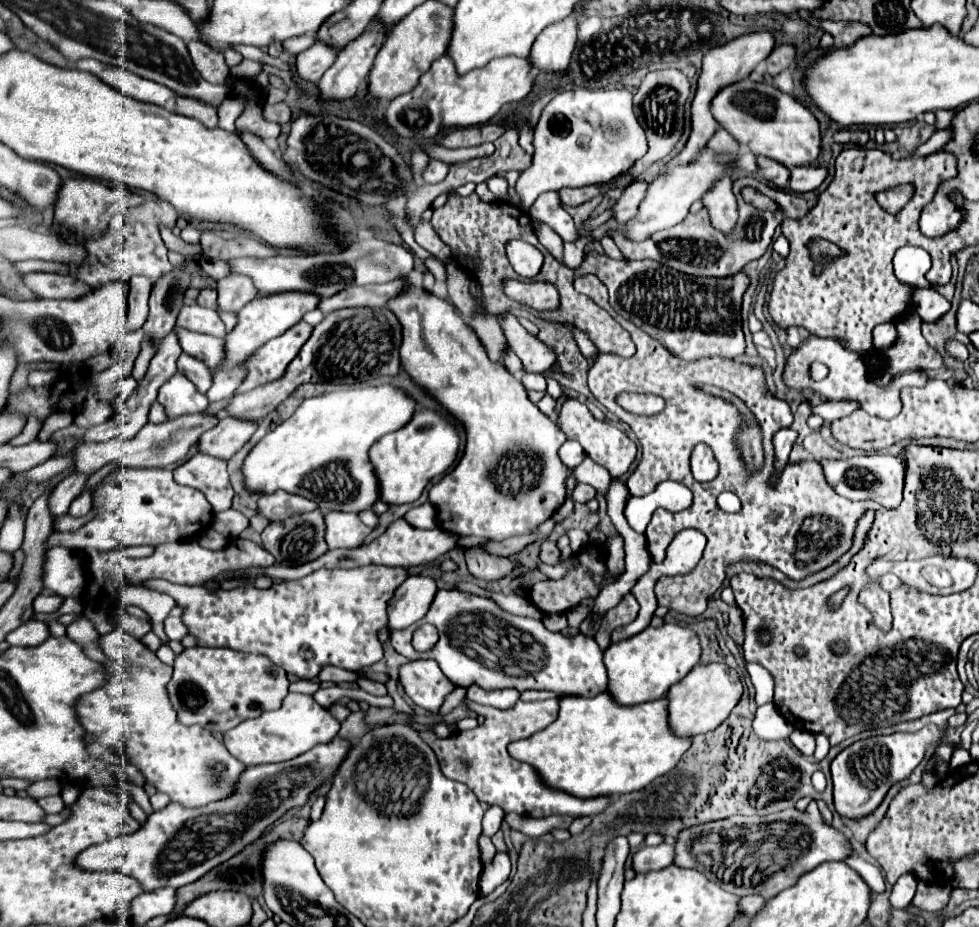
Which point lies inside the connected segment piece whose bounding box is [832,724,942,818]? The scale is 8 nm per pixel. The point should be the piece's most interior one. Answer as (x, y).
(862, 773)

